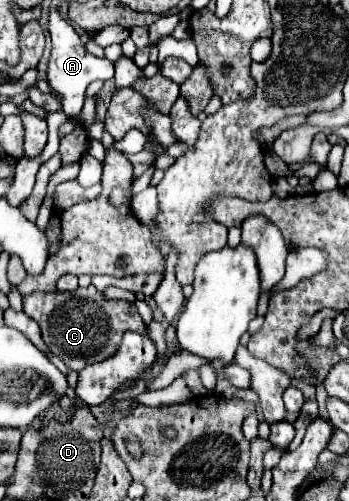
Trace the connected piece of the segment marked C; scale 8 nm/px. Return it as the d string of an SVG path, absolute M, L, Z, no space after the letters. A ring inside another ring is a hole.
M94 286L74 292L34 292L24 296L24 312L42 328L42 338L50 354L58 356L70 370L82 370L88 364L102 362L120 348L126 330L148 336L148 326L142 322L136 306L124 300L106 300Z

